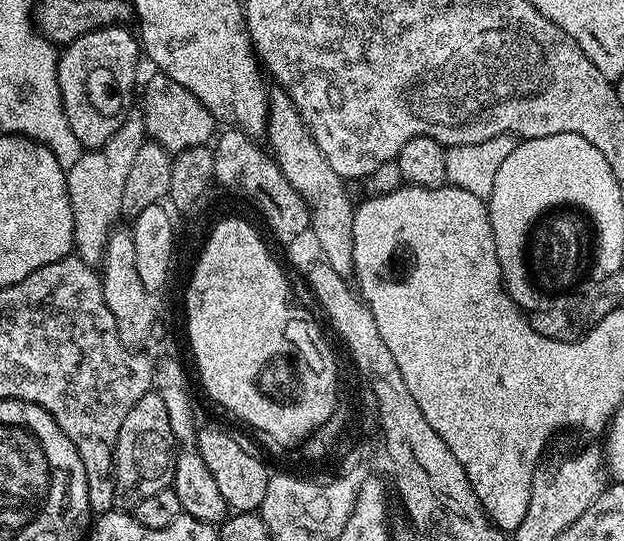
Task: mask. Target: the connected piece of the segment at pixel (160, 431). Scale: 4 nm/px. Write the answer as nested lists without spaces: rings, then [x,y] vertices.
[[[155,392],[142,396],[142,400],[138,400],[138,404],[134,404],[130,412],[126,412],[126,420],[122,420],[122,428],[118,428],[118,440],[114,444],[112,479],[117,503],[124,508],[135,508],[142,500],[146,500],[146,496],[154,496],[154,492],[169,489],[174,476],[177,453],[178,443],[170,428],[170,415],[166,413],[166,403],[162,400],[162,396]]]

